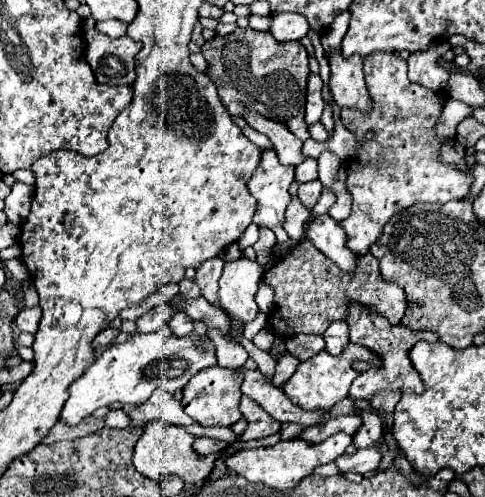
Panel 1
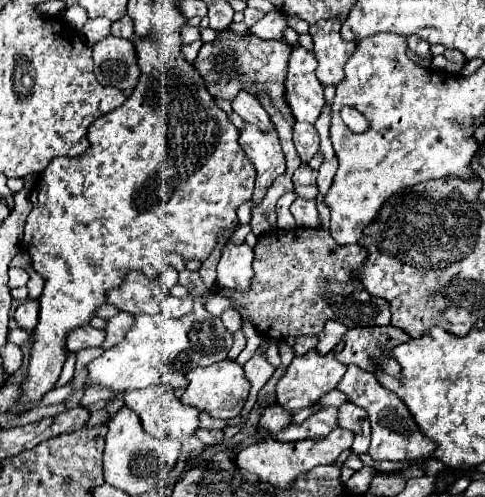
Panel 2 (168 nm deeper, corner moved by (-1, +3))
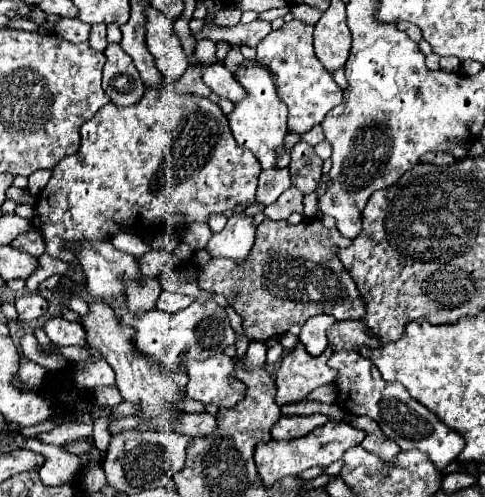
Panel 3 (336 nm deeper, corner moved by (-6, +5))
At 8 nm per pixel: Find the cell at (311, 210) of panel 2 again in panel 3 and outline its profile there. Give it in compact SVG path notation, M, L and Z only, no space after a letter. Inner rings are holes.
M290 185L272 205L264 209L268 219L288 219L290 213L302 213L302 191Z

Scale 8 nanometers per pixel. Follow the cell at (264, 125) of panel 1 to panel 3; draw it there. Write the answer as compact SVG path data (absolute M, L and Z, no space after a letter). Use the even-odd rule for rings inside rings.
M214 63L210 67L204 69L202 73L202 81L204 85L208 85L216 95L234 101L240 101L242 97L246 97L246 91L238 85L238 81L234 81L234 75L222 65L222 63Z

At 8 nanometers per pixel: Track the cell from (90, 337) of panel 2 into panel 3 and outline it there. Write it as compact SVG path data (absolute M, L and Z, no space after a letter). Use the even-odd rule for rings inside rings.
M52 317L44 323L42 329L46 331L48 339L56 345L78 345L78 347L86 345L84 329L80 323L70 323L62 317Z

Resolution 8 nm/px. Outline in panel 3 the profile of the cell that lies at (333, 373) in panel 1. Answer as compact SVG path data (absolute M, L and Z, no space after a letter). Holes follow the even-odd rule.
M298 343L280 363L276 373L276 403L282 407L286 403L302 401L312 389L322 385L332 385L336 379L334 369L326 365L328 357L332 355L332 347L328 345L322 355L312 357L306 349Z

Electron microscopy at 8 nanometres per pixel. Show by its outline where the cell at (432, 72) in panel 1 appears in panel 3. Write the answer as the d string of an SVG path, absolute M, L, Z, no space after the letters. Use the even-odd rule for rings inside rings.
M400 21L400 23L396 23L396 27L400 29L400 31L404 31L412 41L420 41L422 39L422 33L420 33L420 29L414 25L414 23L406 23L406 21Z

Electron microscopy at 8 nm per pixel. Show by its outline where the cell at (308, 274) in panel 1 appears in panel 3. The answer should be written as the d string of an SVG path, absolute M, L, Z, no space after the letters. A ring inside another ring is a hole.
M304 217L298 225L264 219L256 229L256 243L244 263L210 259L198 273L198 287L220 293L242 317L248 341L266 341L284 335L290 325L304 325L310 317L326 313L336 321L360 319L364 301L338 261L336 251L350 245L336 227L326 229L320 219Z

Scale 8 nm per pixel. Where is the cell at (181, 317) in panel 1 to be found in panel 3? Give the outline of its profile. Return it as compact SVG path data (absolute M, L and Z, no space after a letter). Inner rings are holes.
M162 291L158 297L158 309L166 311L166 313L178 313L182 309L186 309L194 299L188 295L178 295L178 293L168 293Z

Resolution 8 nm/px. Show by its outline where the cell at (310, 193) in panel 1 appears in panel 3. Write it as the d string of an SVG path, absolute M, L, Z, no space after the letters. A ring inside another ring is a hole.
M298 141L290 153L290 179L292 185L298 187L302 193L314 193L322 179L322 159L314 153L314 147L306 141Z

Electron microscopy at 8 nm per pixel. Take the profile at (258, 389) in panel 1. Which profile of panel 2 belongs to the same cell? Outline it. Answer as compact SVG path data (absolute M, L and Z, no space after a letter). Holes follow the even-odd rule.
M345 401L339 407L339 425L343 429L353 429L355 431L353 451L355 453L365 453L367 451L367 439L371 435L371 423L369 423L367 411L363 407L353 405L351 401Z

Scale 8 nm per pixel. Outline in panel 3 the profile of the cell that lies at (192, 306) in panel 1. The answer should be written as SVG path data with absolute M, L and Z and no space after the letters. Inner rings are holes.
M76 241L76 243L64 243L66 249L70 249L74 253L74 257L78 259L78 263L82 265L82 271L86 273L86 287L90 291L90 295L94 299L112 299L116 301L116 297L122 297L126 283L122 281L124 277L128 281L134 281L134 277L142 277L138 271L138 261L136 257L118 251L110 241Z

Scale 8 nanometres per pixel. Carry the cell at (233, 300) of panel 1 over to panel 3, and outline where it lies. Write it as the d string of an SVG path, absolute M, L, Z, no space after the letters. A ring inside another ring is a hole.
M234 213L232 217L228 217L226 227L210 237L206 251L210 253L210 257L228 257L232 261L244 261L254 245L254 233L256 227L252 223L252 217Z

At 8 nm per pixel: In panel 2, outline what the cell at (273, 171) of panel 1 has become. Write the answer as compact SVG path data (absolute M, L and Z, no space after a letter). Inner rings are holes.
M245 123L245 129L241 131L239 143L247 155L247 159L253 163L257 171L255 181L255 193L253 193L253 207L257 207L267 189L273 185L273 181L285 173L285 157L281 151L281 143L275 131L259 131L259 127L253 127Z

